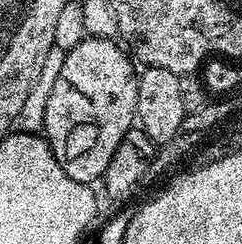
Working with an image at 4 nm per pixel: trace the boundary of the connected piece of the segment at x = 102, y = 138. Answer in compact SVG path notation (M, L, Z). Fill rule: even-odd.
M89 36L82 38L77 45L65 53L63 70L59 70L59 78L55 78L55 86L47 98L47 114L43 135L49 142L49 149L55 154L59 166L67 174L67 178L75 178L75 182L92 185L93 180L100 181L107 170L107 162L119 150L119 142L123 142L129 129L137 120L137 77L138 69L133 69L134 61L130 53L120 48L116 39Z

